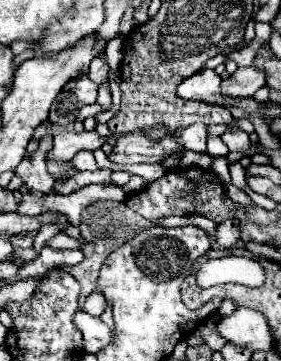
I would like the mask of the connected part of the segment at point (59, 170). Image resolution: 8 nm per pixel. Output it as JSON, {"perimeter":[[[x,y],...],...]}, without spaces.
{"perimeter":[[[46,161],[46,167],[48,167],[50,177],[54,177],[54,179],[58,181],[58,179],[66,179],[66,177],[64,177],[64,175],[66,175],[66,171],[68,171],[68,169],[72,169],[74,165],[72,165],[72,161],[66,161],[66,163],[58,163],[58,161]]]}

